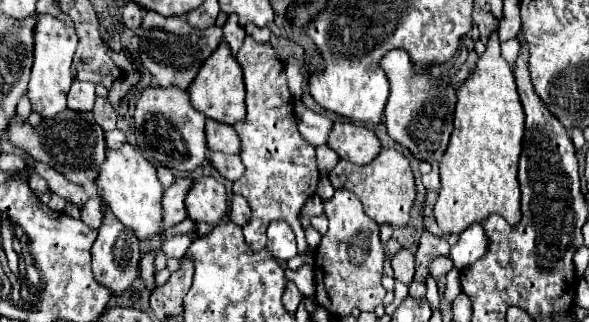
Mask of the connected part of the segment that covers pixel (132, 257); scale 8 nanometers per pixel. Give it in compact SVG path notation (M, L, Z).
M104 206L104 218L102 226L98 228L98 238L92 246L92 272L96 272L96 280L100 284L108 284L112 288L114 296L126 292L132 288L136 276L138 276L138 264L140 264L140 242L132 228L120 224L110 208Z

